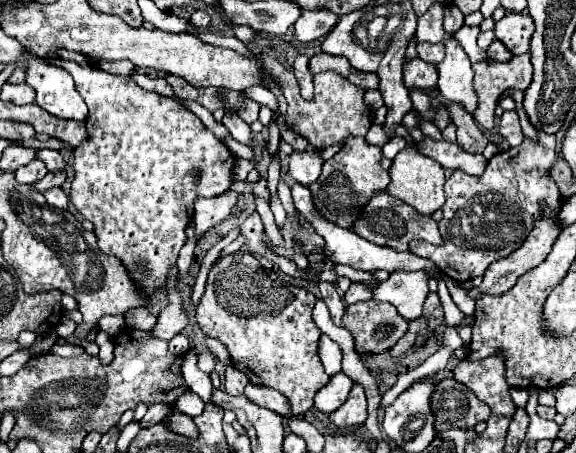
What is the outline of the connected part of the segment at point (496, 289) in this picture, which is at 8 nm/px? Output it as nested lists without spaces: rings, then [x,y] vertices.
[[[554,216],[538,220],[528,240],[516,252],[512,252],[512,256],[506,256],[504,260],[496,260],[496,264],[490,264],[488,272],[484,272],[482,276],[482,284],[478,288],[468,290],[468,296],[472,300],[478,300],[480,294],[494,296],[508,292],[524,272],[538,266],[546,258],[558,234],[560,230],[556,226]]]

